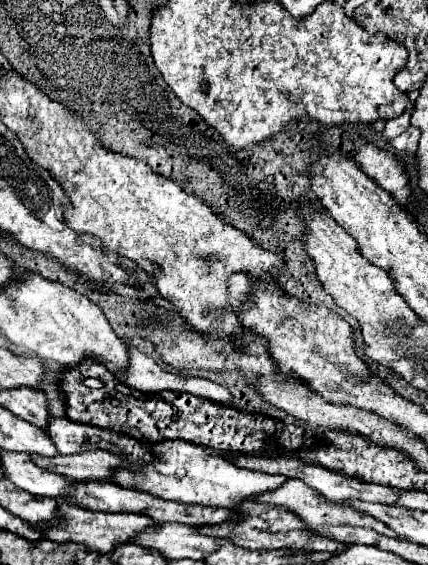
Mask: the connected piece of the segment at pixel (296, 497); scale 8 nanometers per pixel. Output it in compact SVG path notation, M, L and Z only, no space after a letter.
M286 480L282 484L282 488L274 490L274 492L266 492L264 496L258 496L258 502L266 502L272 506L284 506L288 510L292 510L294 514L298 514L308 526L312 528L322 528L322 526L362 526L362 528L372 528L378 534L386 534L386 536L394 536L400 538L394 530L390 530L386 524L382 524L380 520L376 520L374 516L366 514L366 512L358 512L354 508L350 508L348 504L338 504L338 502L330 502L324 496L318 496L318 492L314 492L310 486L302 484L302 480Z

